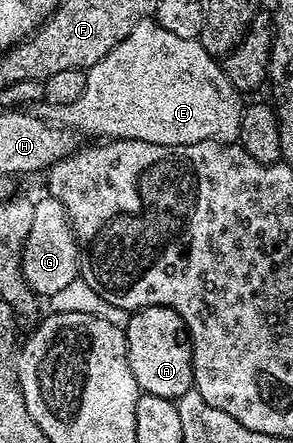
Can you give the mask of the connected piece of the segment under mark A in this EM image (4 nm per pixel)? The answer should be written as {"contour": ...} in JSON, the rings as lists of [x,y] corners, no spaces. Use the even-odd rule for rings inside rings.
{"contour":[[[164,306],[139,308],[131,315],[124,331],[128,362],[142,392],[177,401],[194,388],[194,345],[184,318],[176,310]]]}

